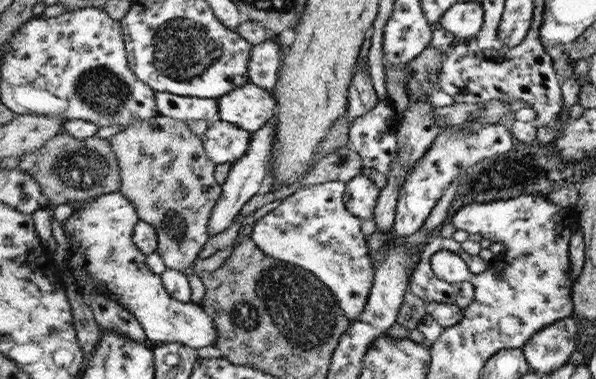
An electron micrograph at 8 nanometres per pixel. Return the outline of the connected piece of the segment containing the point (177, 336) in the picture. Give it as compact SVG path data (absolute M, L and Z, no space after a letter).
M119 191L101 196L93 205L75 209L64 226L72 244L74 241L85 250L88 275L100 289L104 289L104 293L120 301L138 317L151 344L181 343L195 350L213 347L217 332L212 318L199 304L174 298L164 284L164 277L147 265L147 254L135 240L136 227L141 220L136 205Z

